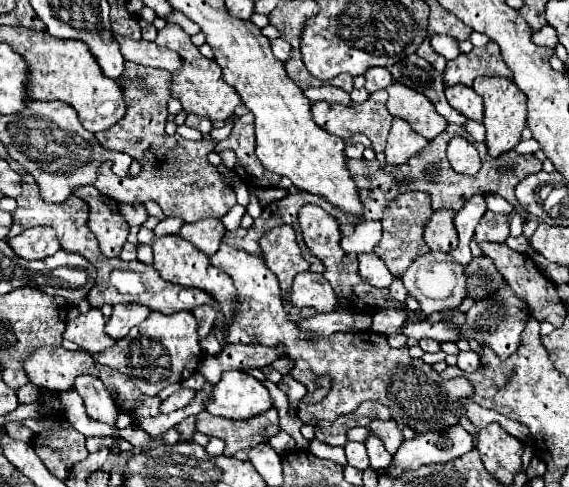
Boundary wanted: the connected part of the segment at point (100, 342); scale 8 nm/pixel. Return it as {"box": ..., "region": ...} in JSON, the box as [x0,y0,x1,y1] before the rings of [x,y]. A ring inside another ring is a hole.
{"box":[62,308,116,354],"region":[[[92,308],[88,314],[80,314],[76,320],[70,320],[62,336],[66,340],[76,342],[80,348],[96,354],[116,344],[116,340],[104,332],[104,326],[106,326],[106,318],[102,310]]]}

